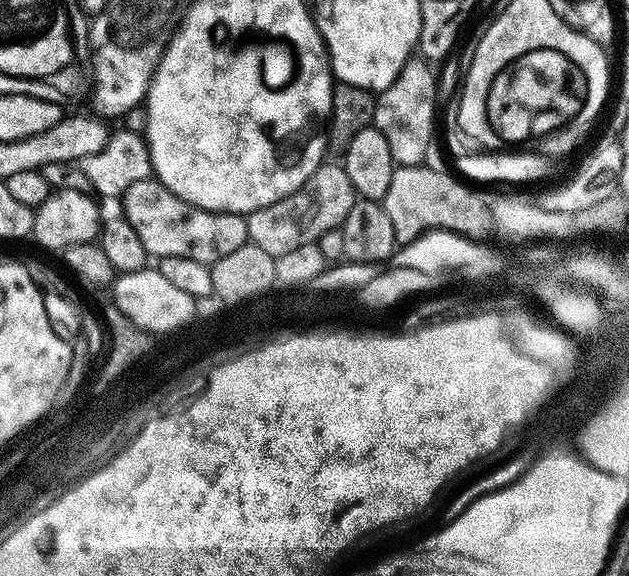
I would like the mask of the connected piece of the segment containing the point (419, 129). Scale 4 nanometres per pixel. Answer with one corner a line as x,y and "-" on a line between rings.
410,58
395,80
376,97
372,127
387,138
394,165
407,168
424,165
427,146
435,140
433,119
437,116
437,76
429,68
432,68
430,61

